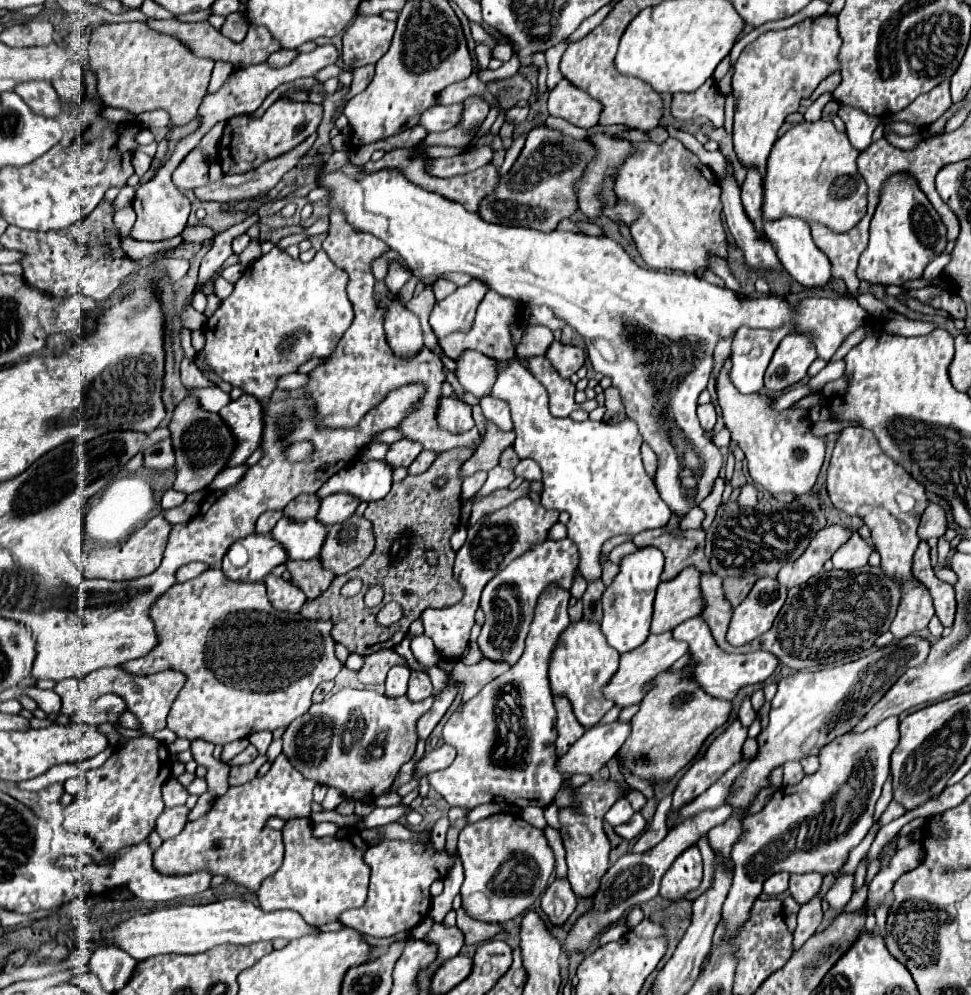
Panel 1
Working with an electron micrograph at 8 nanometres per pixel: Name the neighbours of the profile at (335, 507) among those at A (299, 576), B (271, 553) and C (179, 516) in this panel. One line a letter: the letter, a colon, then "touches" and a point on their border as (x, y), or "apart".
A: apart
B: apart
C: apart

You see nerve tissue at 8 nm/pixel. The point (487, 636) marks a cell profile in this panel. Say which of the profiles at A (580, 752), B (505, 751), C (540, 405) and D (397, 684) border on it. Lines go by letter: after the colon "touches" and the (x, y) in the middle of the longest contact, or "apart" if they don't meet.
A: apart
B: touches (533, 613)
C: touches (576, 549)
D: apart

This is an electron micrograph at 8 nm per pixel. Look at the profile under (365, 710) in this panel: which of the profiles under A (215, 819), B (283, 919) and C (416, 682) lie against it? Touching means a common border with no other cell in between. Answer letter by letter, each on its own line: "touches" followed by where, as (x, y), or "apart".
A: touches (297, 769)
B: apart
C: touches (418, 701)

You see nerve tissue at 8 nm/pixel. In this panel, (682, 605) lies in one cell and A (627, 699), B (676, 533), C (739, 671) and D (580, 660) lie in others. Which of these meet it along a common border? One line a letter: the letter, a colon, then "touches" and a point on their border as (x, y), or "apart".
A: touches (660, 632)
B: touches (681, 571)
C: touches (683, 621)
D: apart

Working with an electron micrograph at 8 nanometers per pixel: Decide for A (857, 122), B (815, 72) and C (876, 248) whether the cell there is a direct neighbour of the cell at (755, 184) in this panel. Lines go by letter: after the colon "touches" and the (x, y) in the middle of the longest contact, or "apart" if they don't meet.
A: apart
B: touches (756, 169)
C: apart

